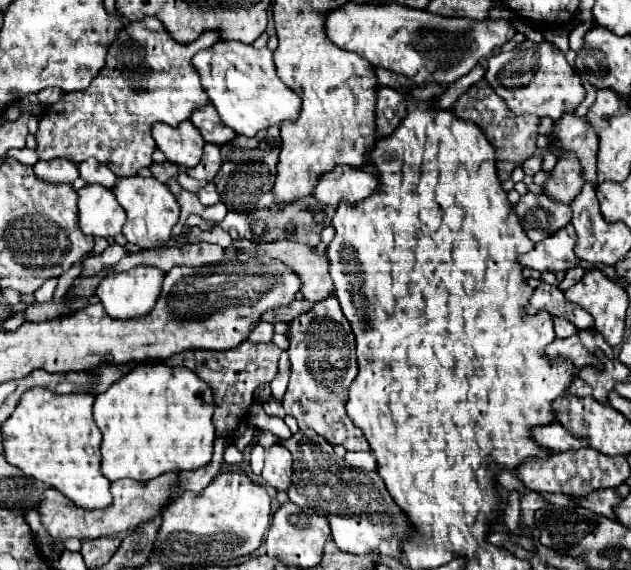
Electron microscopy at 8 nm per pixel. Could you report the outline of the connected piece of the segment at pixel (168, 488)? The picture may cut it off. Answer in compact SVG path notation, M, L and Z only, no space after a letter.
M167 472L151 482L135 482L131 478L119 480L111 484L111 492L113 492L113 506L103 508L103 510L79 510L79 506L71 506L71 502L67 502L67 498L63 498L63 494L59 494L59 490L45 490L45 500L39 506L41 512L41 520L47 528L47 532L53 538L101 538L101 536L113 536L117 532L125 532L131 530L135 526L141 526L143 522L149 522L151 518L155 518L155 514L159 514L159 510L173 498L175 490L177 490L177 474L179 472Z

